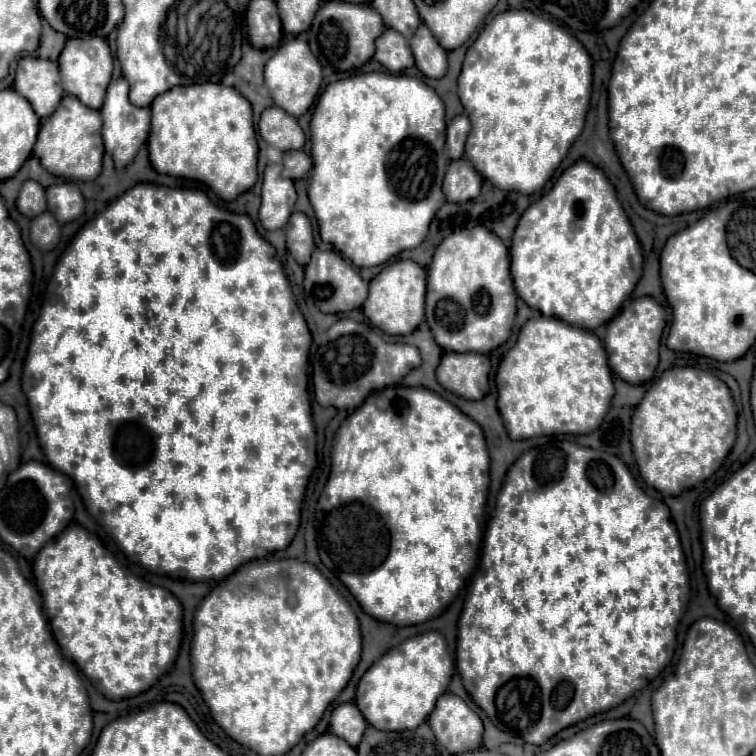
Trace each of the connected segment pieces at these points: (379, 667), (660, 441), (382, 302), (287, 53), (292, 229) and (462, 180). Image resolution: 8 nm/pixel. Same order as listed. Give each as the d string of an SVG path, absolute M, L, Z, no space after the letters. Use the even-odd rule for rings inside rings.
M427 632L413 636L389 650L377 660L359 680L355 704L367 722L385 732L413 730L427 720L427 714L435 708L435 702L445 694L453 674L453 656L445 638L439 632Z
M669 368L645 392L631 420L633 456L643 480L667 496L679 496L685 488L707 480L723 464L737 438L737 412L733 396L723 380L699 368Z
M399 260L383 268L369 284L369 296L363 304L363 312L369 322L381 328L385 334L411 334L423 322L425 308L425 270L413 260Z
M291 40L283 44L265 64L265 86L275 102L275 106L287 110L287 114L299 118L303 116L313 100L317 98L317 92L323 82L323 68L319 66L319 60L311 54L305 40Z
M303 212L291 214L291 218L287 222L287 228L285 228L285 234L287 234L287 250L289 250L289 254L301 266L305 266L309 262L309 258L311 258L313 248L315 248L309 218Z
M461 158L459 162L451 162L447 174L443 178L443 192L449 202L467 202L475 200L481 190L481 176L475 172L471 162Z

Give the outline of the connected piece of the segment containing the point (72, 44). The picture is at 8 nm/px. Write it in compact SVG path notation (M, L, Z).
M69 38L59 56L59 70L63 74L63 90L67 94L79 98L93 110L99 110L103 106L105 90L113 72L113 56L109 44L103 38Z

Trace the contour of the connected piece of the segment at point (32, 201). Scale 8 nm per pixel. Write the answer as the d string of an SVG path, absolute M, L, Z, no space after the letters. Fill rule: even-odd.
M27 180L19 192L17 198L17 208L23 216L35 218L41 212L47 210L47 200L45 200L45 188L37 184L35 180Z

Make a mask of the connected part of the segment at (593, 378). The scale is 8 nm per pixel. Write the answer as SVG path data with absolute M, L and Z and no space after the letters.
M557 318L529 320L497 370L499 412L511 440L547 434L589 434L605 418L615 394L607 354L597 336Z

